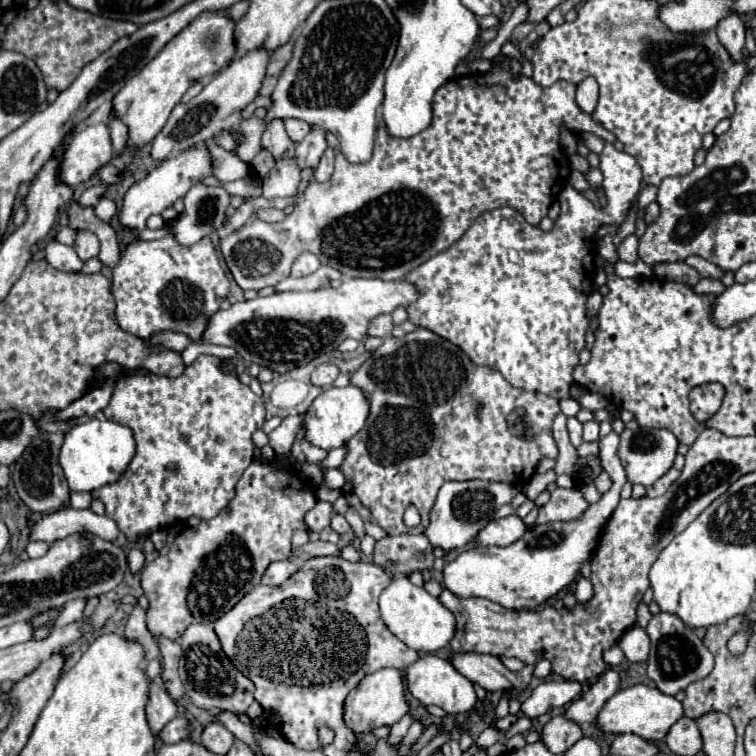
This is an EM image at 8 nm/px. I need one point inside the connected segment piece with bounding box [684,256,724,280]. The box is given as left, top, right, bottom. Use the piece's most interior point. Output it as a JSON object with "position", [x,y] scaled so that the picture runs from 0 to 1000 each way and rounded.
{"position":[935,357]}

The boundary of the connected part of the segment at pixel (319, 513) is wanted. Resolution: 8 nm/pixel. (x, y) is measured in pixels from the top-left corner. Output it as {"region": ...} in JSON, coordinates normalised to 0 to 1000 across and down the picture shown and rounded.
{"region":[[[421,664],[410,677],[405,677],[402,690],[410,704],[423,704],[431,696],[437,696],[439,685],[439,667],[437,664]]]}

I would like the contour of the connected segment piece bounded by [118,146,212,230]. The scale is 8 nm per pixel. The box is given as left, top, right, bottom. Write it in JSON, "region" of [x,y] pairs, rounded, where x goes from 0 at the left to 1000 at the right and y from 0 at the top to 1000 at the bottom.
{"region":[[[272,193],[251,196],[230,209],[217,212],[209,222],[204,222],[193,235],[180,241],[164,262],[164,272],[159,278],[159,294],[175,304],[185,304],[193,299],[193,288],[201,283],[212,283],[214,278],[225,275],[235,262],[243,262],[243,257],[262,241],[267,241],[272,233],[280,230],[280,204]]]}

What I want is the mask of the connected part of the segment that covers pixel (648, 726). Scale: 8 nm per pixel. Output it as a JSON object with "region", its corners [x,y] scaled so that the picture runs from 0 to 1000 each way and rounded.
{"region":[[[841,905],[825,913],[817,913],[794,939],[791,944],[791,960],[799,968],[817,968],[817,971],[841,971],[860,981],[876,981],[881,976],[881,968],[902,950],[902,929],[897,929],[892,921],[884,921],[873,915],[870,910]]]}

